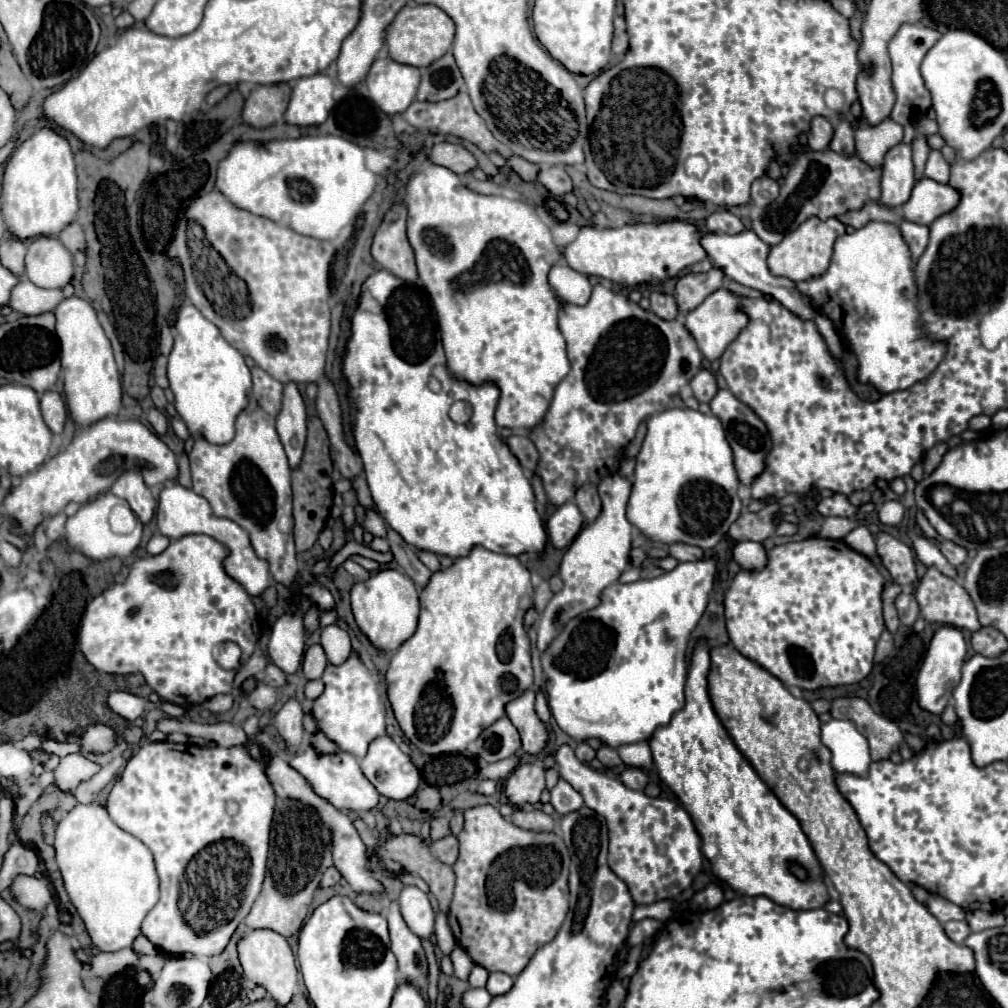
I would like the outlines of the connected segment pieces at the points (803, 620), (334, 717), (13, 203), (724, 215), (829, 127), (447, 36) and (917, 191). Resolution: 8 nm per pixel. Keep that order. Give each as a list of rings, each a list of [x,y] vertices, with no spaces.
[[[805,538],[769,550],[769,564],[761,572],[737,572],[725,594],[725,622],[731,644],[749,660],[761,664],[789,688],[815,692],[827,686],[861,682],[873,668],[875,648],[883,624],[883,588],[887,580],[875,564],[843,540]]]
[[[351,656],[341,666],[329,664],[323,672],[323,694],[313,702],[313,718],[321,732],[327,734],[329,740],[337,744],[339,750],[345,750],[357,758],[363,758],[367,746],[385,734],[385,712],[377,692],[375,672],[369,672],[367,666],[357,658]]]
[[[43,128],[25,140],[9,158],[1,182],[1,218],[17,240],[57,236],[77,214],[77,174],[69,142],[53,128]]]
[[[719,210],[719,212],[709,214],[705,228],[709,232],[723,232],[723,234],[739,234],[745,230],[743,222],[735,214],[731,214],[729,210]]]
[[[815,116],[811,120],[811,128],[807,132],[807,142],[813,150],[827,148],[833,138],[833,124],[825,116]]]
[[[419,4],[419,6],[403,6],[399,10],[395,20],[387,26],[385,44],[389,48],[389,56],[395,62],[423,68],[433,64],[433,60],[439,60],[451,48],[453,36],[455,24],[441,8],[433,4]]]
[[[921,178],[913,188],[911,198],[901,206],[901,210],[907,220],[929,226],[935,218],[951,212],[959,204],[959,200],[961,192],[953,186]]]

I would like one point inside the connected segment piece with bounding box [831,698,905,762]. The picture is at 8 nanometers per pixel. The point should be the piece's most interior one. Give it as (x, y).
(884, 736)

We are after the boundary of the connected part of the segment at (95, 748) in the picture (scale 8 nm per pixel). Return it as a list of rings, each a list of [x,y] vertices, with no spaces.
[[[93,724],[89,728],[85,728],[79,744],[83,746],[83,752],[107,752],[115,746],[117,742],[117,734],[105,726],[105,724]]]

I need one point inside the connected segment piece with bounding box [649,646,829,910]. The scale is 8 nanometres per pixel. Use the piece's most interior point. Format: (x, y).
(750, 839)

